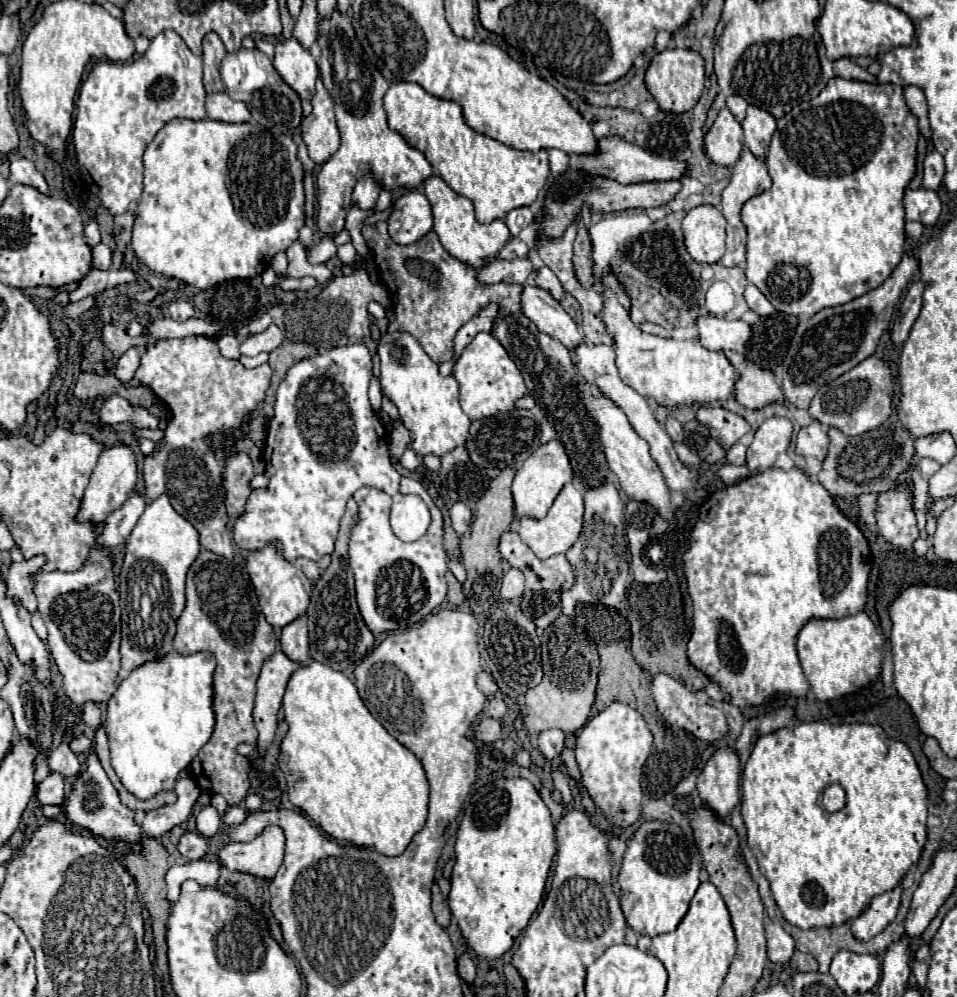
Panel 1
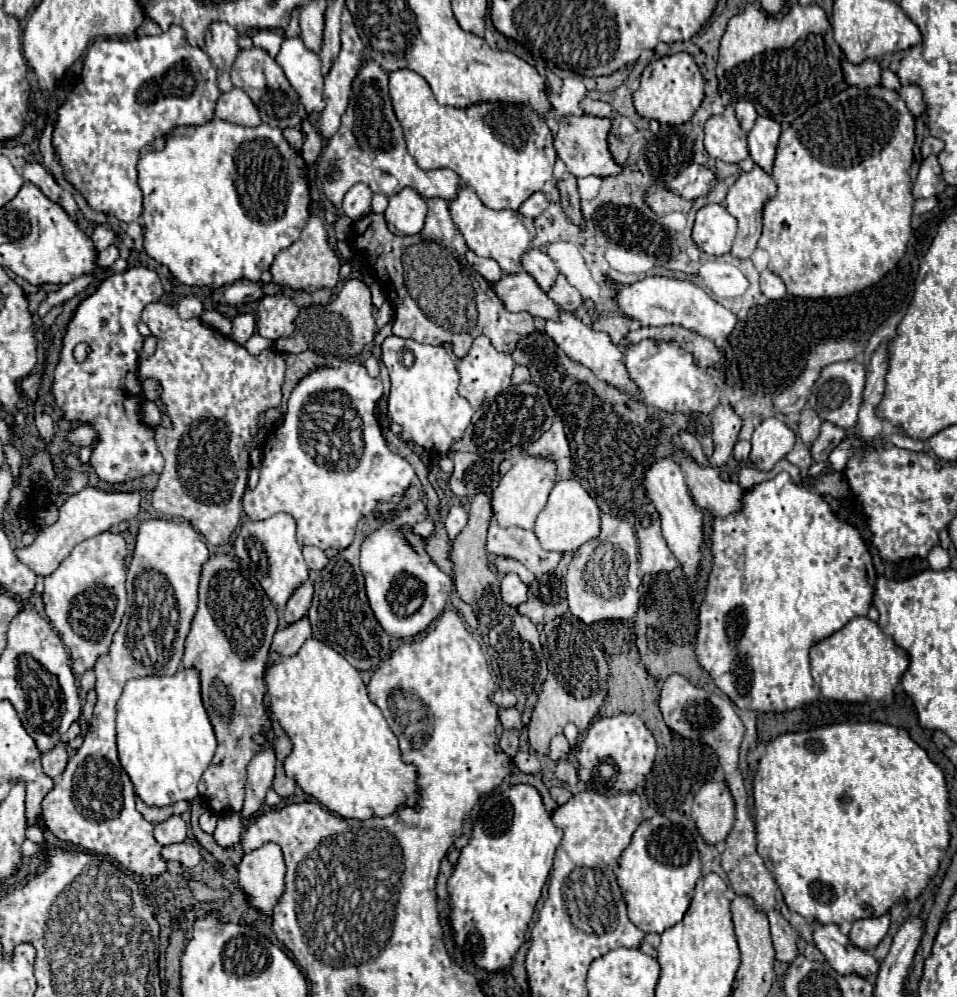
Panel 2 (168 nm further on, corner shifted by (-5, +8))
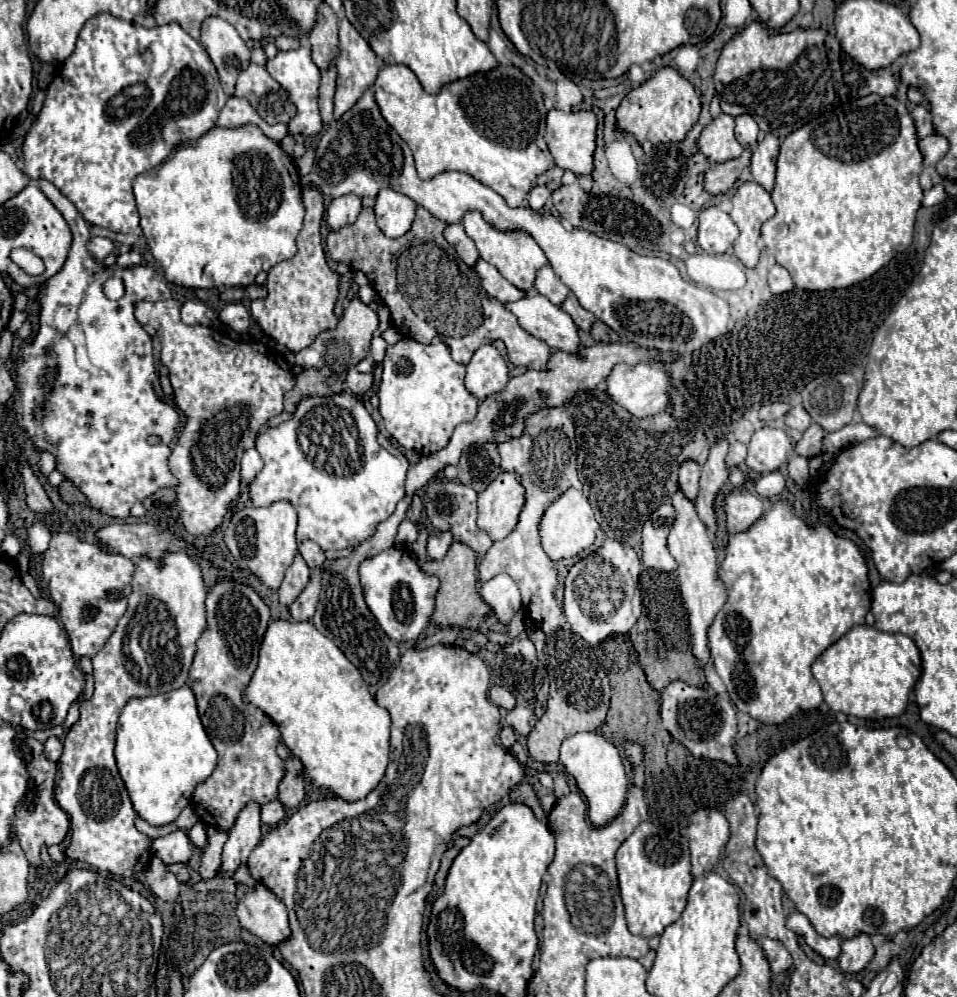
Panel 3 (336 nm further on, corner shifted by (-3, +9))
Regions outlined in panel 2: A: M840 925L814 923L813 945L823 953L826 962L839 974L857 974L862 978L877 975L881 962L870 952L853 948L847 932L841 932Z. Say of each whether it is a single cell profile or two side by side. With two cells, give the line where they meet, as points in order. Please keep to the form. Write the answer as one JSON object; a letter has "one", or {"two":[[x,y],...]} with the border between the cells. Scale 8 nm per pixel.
{"A":"one"}

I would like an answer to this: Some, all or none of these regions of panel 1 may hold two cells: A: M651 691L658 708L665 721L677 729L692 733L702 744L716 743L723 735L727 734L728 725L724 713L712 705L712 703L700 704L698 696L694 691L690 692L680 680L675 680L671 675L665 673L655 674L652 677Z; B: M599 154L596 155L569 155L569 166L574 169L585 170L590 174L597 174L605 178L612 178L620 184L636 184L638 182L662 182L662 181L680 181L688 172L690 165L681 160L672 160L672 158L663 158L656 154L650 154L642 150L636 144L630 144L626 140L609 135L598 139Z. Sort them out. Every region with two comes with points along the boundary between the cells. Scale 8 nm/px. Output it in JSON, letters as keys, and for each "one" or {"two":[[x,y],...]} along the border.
{"A":"one","B":"one"}

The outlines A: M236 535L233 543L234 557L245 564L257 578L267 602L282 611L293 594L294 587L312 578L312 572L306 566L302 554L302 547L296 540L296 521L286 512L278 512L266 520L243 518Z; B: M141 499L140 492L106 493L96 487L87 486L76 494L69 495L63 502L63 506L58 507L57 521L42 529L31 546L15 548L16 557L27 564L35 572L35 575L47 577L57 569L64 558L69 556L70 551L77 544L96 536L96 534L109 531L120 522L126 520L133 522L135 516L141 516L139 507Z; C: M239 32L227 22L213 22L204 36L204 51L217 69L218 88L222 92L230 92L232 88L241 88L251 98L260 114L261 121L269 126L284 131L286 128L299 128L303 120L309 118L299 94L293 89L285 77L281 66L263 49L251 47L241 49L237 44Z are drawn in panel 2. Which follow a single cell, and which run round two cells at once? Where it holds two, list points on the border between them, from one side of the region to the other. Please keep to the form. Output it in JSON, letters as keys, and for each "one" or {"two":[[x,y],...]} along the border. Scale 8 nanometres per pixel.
{"A":"one","B":"one","C":{"two":[[241,49],[229,73],[234,86]]}}

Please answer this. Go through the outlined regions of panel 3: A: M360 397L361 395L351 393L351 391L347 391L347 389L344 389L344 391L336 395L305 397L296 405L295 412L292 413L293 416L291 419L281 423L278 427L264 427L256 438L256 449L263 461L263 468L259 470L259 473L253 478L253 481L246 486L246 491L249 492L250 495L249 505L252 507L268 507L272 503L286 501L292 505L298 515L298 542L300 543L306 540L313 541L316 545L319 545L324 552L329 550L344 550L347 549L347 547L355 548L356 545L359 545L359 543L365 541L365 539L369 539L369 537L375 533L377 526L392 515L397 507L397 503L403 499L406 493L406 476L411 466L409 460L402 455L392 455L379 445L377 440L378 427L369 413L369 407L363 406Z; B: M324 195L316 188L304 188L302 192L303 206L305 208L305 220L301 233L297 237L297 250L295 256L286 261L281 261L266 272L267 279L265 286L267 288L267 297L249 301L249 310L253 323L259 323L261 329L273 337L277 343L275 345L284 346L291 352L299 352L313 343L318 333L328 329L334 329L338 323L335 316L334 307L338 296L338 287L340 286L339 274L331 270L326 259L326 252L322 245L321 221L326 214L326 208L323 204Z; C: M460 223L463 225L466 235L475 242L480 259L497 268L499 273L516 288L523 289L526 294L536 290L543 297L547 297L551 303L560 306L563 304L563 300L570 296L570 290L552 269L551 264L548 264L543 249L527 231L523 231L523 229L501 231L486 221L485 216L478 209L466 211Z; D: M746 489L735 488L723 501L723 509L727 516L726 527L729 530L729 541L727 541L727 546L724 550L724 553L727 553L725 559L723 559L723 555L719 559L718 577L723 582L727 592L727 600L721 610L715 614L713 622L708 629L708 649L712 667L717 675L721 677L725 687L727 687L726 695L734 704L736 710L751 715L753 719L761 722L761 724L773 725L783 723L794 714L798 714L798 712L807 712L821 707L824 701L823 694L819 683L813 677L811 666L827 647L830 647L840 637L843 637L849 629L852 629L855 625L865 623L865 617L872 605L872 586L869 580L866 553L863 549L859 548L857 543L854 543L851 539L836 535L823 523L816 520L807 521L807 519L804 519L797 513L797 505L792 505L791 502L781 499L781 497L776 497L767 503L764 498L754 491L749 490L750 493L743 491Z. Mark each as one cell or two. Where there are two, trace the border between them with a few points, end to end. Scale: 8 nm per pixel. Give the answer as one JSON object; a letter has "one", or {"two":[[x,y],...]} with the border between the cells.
{"A":"one","B":"one","C":{"two":[[547,264],[544,264],[535,272],[534,289]]},"D":{"two":[[768,503],[762,513],[745,530],[729,534]]}}

